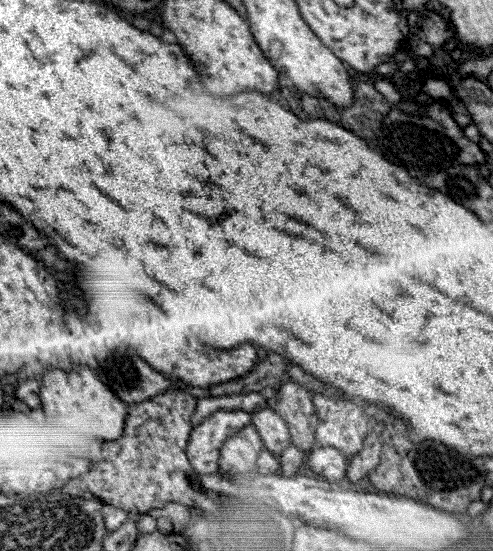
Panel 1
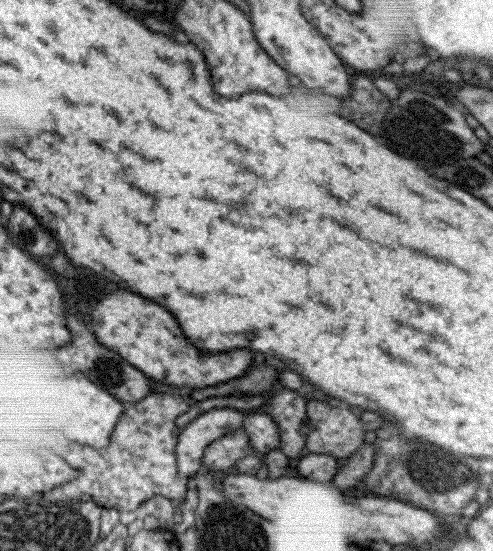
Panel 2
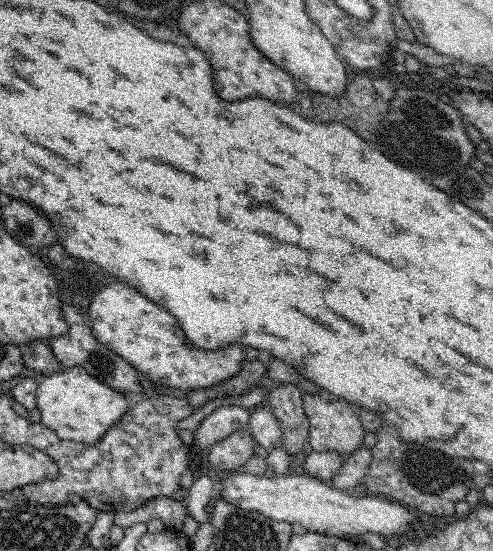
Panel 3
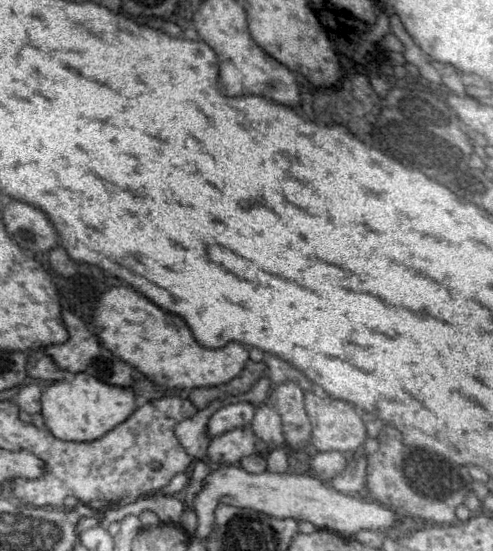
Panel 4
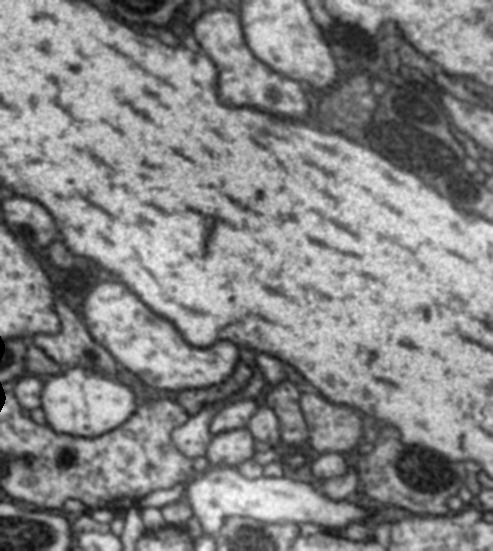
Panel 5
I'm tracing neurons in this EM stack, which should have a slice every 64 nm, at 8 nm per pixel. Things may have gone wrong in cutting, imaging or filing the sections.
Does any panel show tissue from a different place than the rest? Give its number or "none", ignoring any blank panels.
none

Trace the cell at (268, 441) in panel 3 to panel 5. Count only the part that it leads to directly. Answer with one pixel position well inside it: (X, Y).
(264, 426)

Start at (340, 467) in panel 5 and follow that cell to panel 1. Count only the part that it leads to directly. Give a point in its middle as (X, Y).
(327, 462)

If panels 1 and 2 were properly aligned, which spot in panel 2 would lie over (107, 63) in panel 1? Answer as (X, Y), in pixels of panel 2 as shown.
(116, 58)

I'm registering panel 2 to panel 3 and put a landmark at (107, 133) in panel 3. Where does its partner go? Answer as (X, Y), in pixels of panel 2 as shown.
(108, 133)

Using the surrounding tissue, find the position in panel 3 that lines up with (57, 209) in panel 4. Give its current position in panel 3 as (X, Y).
(57, 206)

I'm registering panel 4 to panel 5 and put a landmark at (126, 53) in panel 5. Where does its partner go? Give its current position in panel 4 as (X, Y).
(131, 51)

